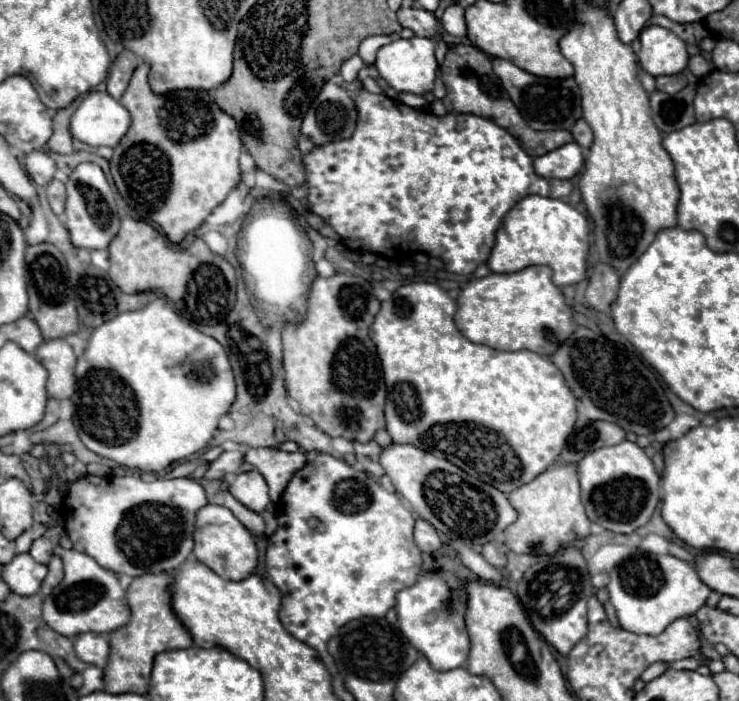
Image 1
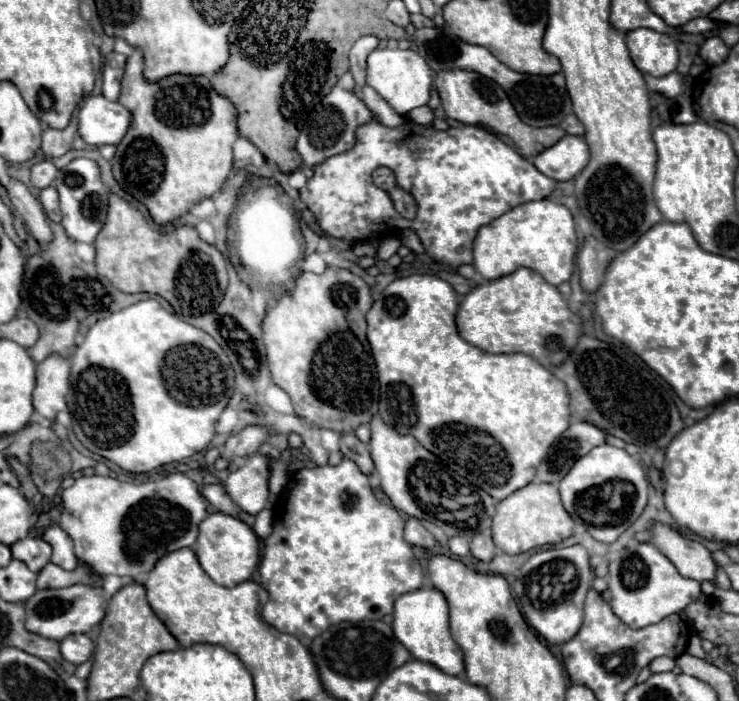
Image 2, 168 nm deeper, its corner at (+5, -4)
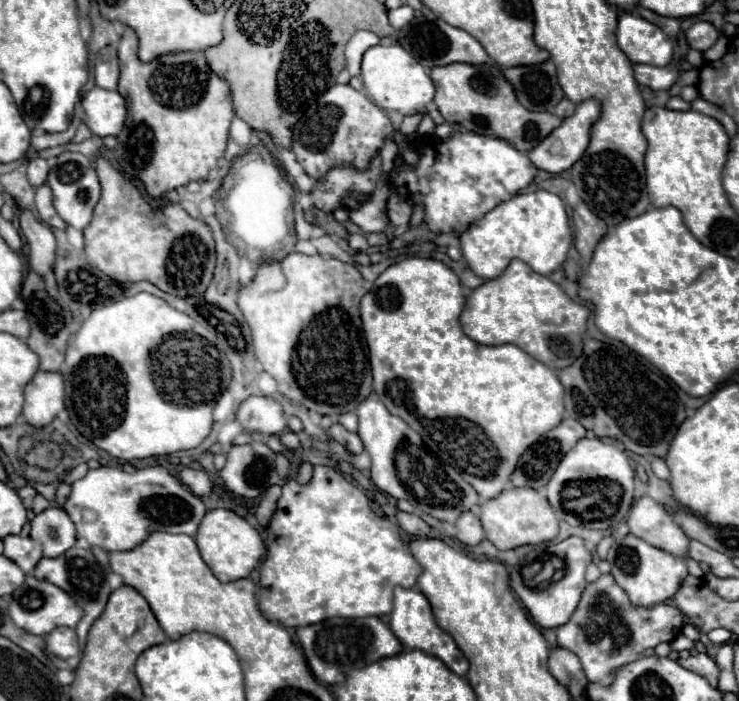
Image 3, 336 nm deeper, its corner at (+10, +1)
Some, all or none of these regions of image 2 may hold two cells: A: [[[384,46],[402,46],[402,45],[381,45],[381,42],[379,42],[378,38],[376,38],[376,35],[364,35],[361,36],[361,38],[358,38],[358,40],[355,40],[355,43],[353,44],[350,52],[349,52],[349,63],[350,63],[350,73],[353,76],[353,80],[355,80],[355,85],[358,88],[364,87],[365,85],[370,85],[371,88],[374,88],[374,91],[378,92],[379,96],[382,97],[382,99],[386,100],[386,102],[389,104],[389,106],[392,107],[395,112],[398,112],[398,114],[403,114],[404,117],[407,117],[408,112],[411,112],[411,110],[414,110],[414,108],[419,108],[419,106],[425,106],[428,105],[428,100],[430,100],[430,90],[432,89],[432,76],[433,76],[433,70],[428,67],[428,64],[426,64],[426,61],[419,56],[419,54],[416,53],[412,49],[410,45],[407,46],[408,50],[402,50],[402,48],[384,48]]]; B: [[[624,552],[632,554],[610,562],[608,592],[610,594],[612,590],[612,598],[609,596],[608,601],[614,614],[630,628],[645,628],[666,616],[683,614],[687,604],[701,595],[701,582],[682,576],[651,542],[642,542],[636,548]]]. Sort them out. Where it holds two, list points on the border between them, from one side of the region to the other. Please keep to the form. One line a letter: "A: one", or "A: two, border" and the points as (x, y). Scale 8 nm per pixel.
A: two, border (381, 45), (376, 47), (366, 58), (367, 84)
B: one

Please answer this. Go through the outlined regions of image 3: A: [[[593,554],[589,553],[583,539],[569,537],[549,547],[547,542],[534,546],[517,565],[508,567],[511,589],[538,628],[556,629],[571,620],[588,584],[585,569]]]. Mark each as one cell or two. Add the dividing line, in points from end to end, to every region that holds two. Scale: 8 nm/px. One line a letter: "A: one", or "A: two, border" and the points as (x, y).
A: one

